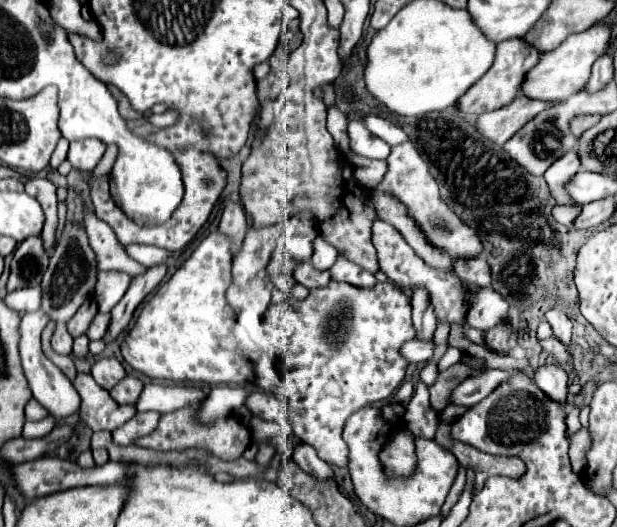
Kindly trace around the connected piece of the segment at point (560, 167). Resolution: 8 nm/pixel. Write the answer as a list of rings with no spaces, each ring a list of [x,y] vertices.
[[[574,150],[566,152],[562,158],[558,158],[546,172],[544,172],[544,178],[550,186],[550,192],[552,196],[556,198],[558,204],[574,204],[566,192],[564,192],[564,184],[566,180],[570,180],[570,176],[574,176],[574,172],[578,172],[582,166],[580,166],[580,160],[578,160],[578,154]]]

